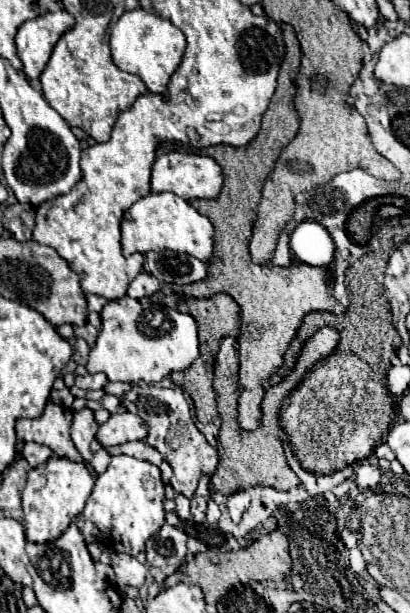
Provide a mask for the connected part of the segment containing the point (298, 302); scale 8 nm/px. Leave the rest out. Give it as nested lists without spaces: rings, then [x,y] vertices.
[[[281,25],[285,39],[285,59],[281,63],[277,89],[271,99],[269,109],[263,115],[263,125],[259,135],[245,147],[217,145],[209,147],[207,155],[213,157],[225,175],[223,189],[217,199],[195,199],[191,205],[201,215],[205,215],[215,227],[215,247],[213,255],[207,261],[207,277],[199,283],[203,287],[185,285],[185,296],[208,298],[215,293],[231,295],[241,307],[241,321],[245,333],[237,337],[239,341],[239,425],[245,431],[253,431],[261,421],[261,399],[265,395],[263,381],[269,379],[279,365],[283,363],[283,353],[287,351],[291,339],[295,337],[301,321],[311,311],[331,311],[343,313],[345,309],[333,295],[329,295],[326,281],[326,269],[313,267],[307,263],[293,263],[291,267],[279,267],[270,264],[258,265],[249,257],[249,239],[251,227],[257,217],[257,207],[261,201],[261,189],[269,175],[269,169],[275,167],[281,147],[285,147],[299,129],[299,117],[293,107],[295,83],[289,69],[299,69],[301,49],[291,25]]]

